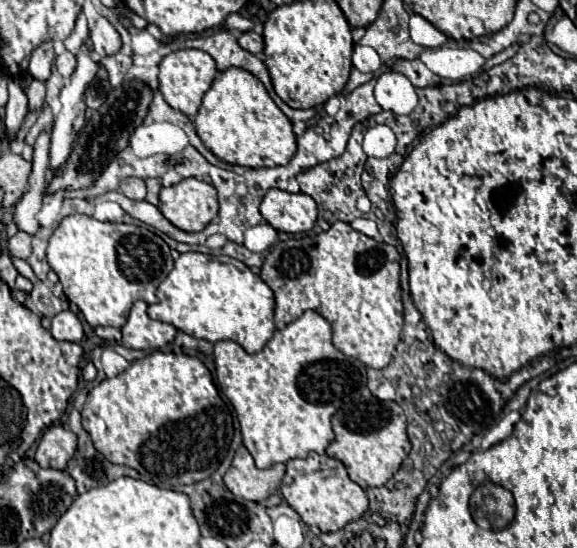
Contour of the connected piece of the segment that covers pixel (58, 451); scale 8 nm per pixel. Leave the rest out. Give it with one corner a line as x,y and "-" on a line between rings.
51,425
35,451
35,461
41,467
53,467
53,469
65,469
67,461
73,457
77,449
77,437
73,431
63,429
61,425

